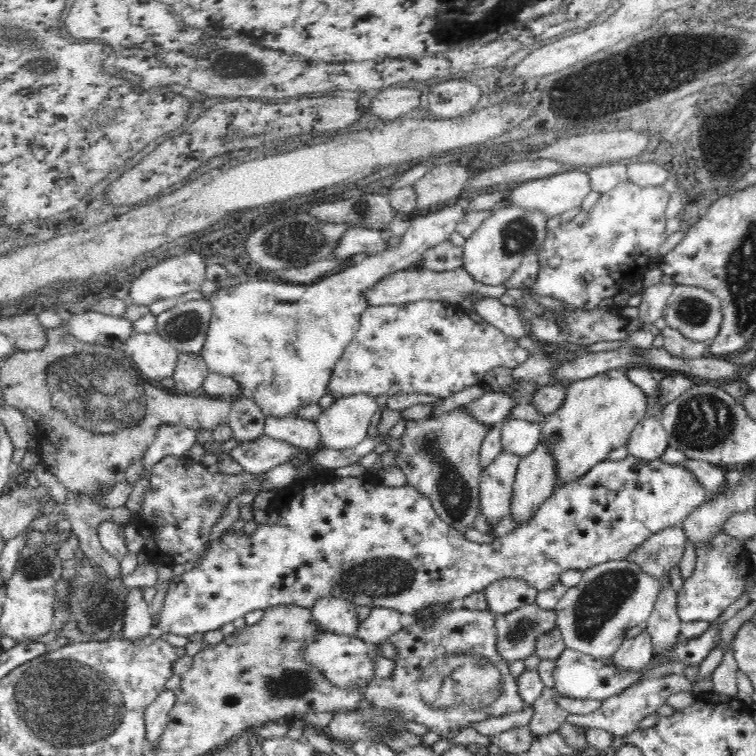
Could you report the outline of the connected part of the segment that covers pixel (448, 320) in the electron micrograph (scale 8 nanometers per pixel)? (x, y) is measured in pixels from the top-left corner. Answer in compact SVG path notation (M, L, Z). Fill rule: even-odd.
M419 300L406 304L370 306L362 313L360 326L342 357L332 369L326 392L334 394L334 400L346 395L364 393L376 398L404 394L432 394L441 399L448 398L466 386L481 384L488 370L506 366L512 370L520 366L531 354L520 348L517 342L505 336L489 322L478 323L470 319L464 309L444 301Z

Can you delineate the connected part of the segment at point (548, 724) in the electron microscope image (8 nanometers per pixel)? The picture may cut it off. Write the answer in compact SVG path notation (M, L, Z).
M544 688L540 698L533 704L534 716L530 720L530 732L534 737L546 736L560 729L562 724L566 724L568 714L557 704L557 689Z

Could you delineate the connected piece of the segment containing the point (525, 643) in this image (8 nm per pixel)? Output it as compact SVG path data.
M536 602L512 612L497 615L496 648L502 659L509 662L525 660L535 652L536 641L557 626L554 609L542 609Z

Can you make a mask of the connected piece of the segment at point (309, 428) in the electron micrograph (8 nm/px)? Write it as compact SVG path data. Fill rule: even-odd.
M292 415L280 418L268 417L265 420L264 432L270 438L287 442L309 452L322 443L317 423Z

